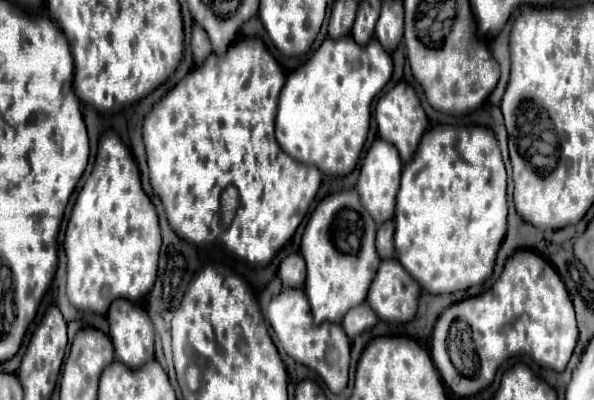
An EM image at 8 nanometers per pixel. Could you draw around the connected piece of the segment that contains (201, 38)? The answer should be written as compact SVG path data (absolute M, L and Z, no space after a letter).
M197 23L193 25L191 49L193 49L193 57L195 57L195 63L197 63L197 65L201 65L201 63L207 59L207 55L213 51L213 49L211 49L211 41L209 41L205 29L203 29L201 25L197 25Z

